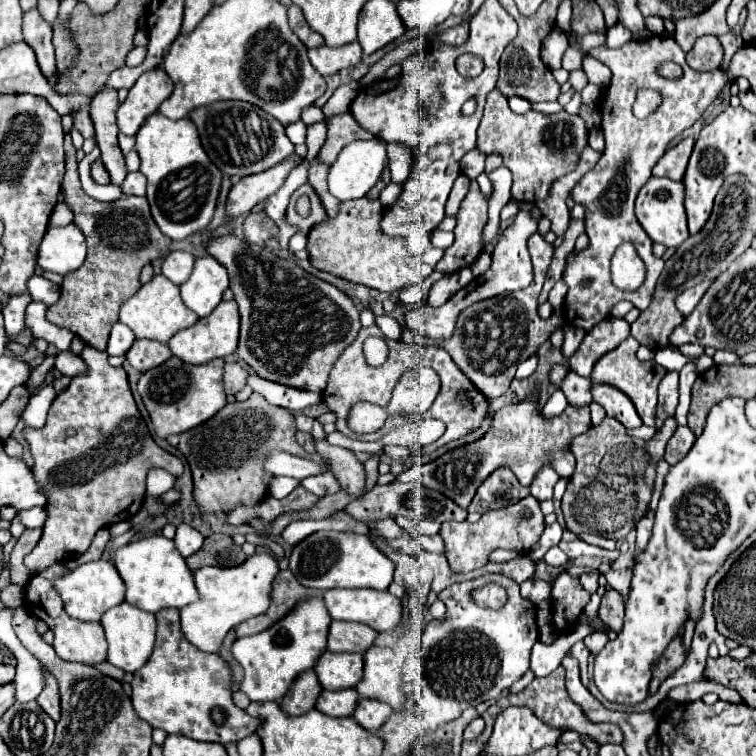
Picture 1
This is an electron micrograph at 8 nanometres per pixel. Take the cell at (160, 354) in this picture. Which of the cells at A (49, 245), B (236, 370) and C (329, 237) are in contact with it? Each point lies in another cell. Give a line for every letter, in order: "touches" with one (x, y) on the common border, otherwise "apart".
A: apart
B: apart
C: apart

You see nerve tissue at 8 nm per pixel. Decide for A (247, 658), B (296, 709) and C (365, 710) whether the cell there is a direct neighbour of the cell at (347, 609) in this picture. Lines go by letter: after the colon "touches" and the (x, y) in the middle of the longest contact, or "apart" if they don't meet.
A: touches (327, 610)
B: apart
C: apart

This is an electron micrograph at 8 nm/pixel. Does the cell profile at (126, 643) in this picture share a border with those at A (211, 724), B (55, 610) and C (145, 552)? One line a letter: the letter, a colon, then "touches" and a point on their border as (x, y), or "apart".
A: touches (153, 646)
B: touches (105, 639)
C: touches (139, 607)

